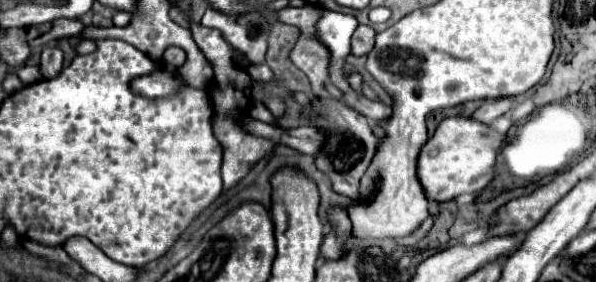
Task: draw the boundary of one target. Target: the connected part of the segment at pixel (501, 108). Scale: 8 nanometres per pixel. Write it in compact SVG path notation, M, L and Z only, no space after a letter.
M497 99L497 101L487 101L487 103L483 103L477 111L475 111L475 119L477 121L481 121L481 123L487 123L487 125L491 125L497 117L501 117L501 115L505 115L507 111L511 111L511 107L513 107L513 103L511 103L511 99Z

